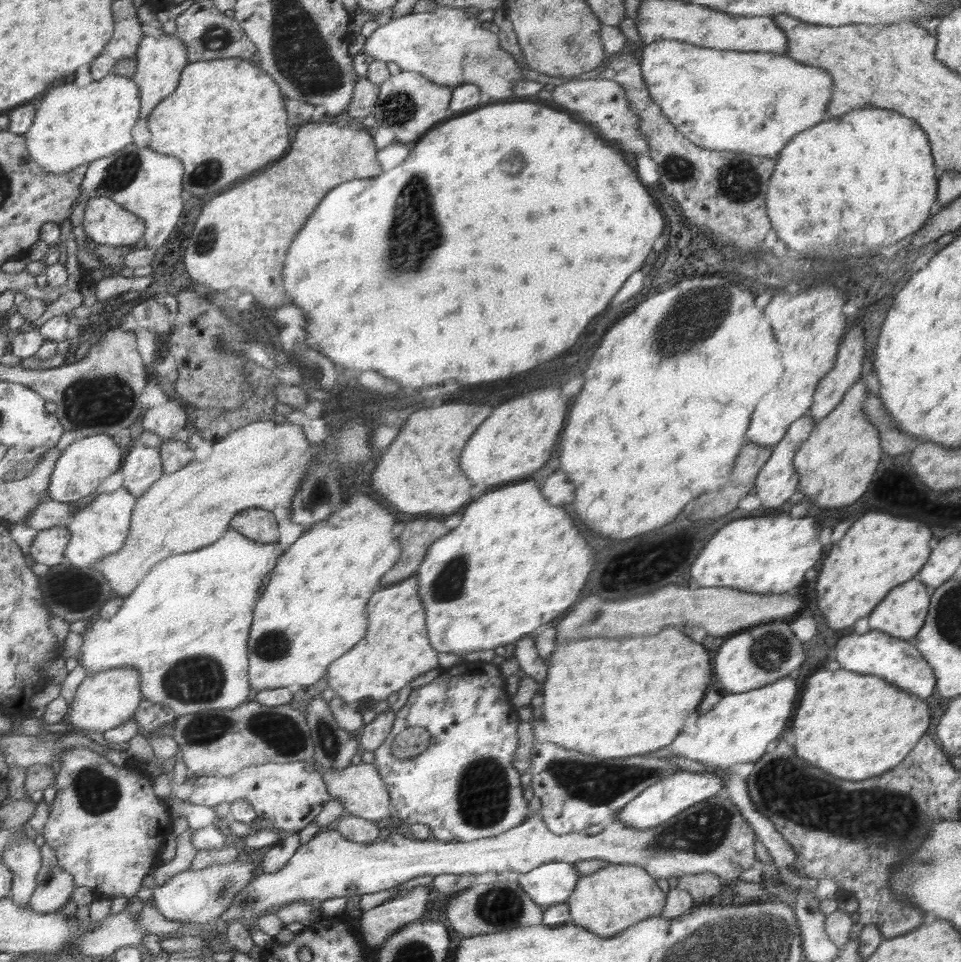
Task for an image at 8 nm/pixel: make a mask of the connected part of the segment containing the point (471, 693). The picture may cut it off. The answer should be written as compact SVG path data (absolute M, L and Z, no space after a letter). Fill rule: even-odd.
M474 661L463 663L459 662L451 667L443 670L443 672L434 678L430 683L421 686L419 688L412 689L411 694L408 697L408 701L397 713L395 713L395 719L388 733L388 736L384 739L384 742L376 749L374 753L373 765L380 770L382 779L385 781L385 785L388 787L389 794L391 795L392 808L397 811L401 823L406 824L425 824L430 827L431 838L440 840L442 842L472 842L486 838L498 837L500 834L508 833L510 829L516 828L526 820L526 814L529 813L528 802L522 798L522 786L520 786L520 773L512 766L512 759L514 753L518 748L518 717L512 710L513 706L510 706L510 700L504 692L504 678L500 674L500 670L496 668L494 662L485 663L484 661ZM422 727L424 730L428 730L430 733L431 741L429 742L429 748L421 752L418 756L412 758L398 759L393 757L391 753L391 742L394 741L403 730Z

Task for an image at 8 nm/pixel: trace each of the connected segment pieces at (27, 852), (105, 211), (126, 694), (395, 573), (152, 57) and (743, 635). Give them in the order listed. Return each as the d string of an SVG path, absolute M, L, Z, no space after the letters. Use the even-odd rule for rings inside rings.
M17 836L10 849L12 850L6 850L3 862L15 873L15 886L11 896L20 906L32 908L32 898L38 888L40 872L44 868L42 850L30 836L24 840Z
M97 196L88 200L83 227L97 243L123 247L145 238L148 223L114 199Z
M122 667L89 673L79 686L65 720L82 732L89 730L105 734L133 720L145 699L140 669Z
M426 520L426 522L412 522L407 524L402 531L402 562L398 562L398 566L394 565L394 570L390 569L390 574L382 577L382 587L386 585L397 584L398 581L404 581L416 574L420 568L426 550L436 540L444 537L451 531L450 527L444 526L444 522L440 520Z
M165 34L161 37L147 35L136 56L139 58L139 69L134 79L141 86L143 94L141 116L150 118L157 106L174 94L181 85L183 73L191 63L190 51L188 45L178 34Z
M762 624L744 629L740 634L728 638L714 658L714 676L724 692L743 693L772 685L788 676L804 662L806 654L802 641L794 638L788 624Z

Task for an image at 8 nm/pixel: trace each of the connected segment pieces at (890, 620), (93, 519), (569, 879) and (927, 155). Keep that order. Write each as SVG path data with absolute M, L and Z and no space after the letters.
M913 578L898 585L898 590L882 606L876 606L867 619L871 630L908 641L923 628L930 604L932 599L928 598L926 586Z
M125 485L114 492L101 493L94 502L79 510L67 525L73 539L66 551L67 558L80 568L95 567L103 558L120 552L131 533L134 512L137 510L138 496Z
M550 862L515 877L530 899L544 908L567 903L582 878L578 868L566 862Z
M866 108L866 110L854 110L854 114L846 113L842 118L835 118L829 121L819 122L806 134L798 134L782 154L778 154L778 174L774 174L774 182L770 182L770 222L774 222L774 230L778 232L778 238L798 252L816 252L816 250L848 250L848 248L858 248L858 254L863 260L870 258L870 252L876 252L884 246L890 246L916 230L924 226L932 214L932 204L937 201L936 188L940 188L936 180L936 168L932 160L932 144L928 144L928 135L925 130L914 122L914 119L900 116L890 110L876 110L876 108Z

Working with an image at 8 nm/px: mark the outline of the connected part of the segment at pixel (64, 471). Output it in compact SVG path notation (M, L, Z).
M98 434L72 444L64 450L53 474L53 481L49 490L51 499L62 503L75 503L90 494L94 494L112 474L116 474L124 464L124 452L120 444L116 444L114 436Z

